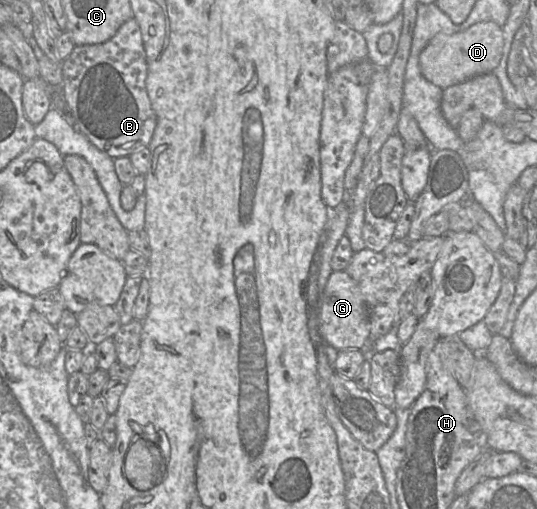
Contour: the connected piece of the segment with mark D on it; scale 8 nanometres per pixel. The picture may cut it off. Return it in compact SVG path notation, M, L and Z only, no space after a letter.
M491 21L479 22L463 31L436 34L421 51L419 67L426 80L444 90L474 76L492 73L502 58L503 45L502 27Z

